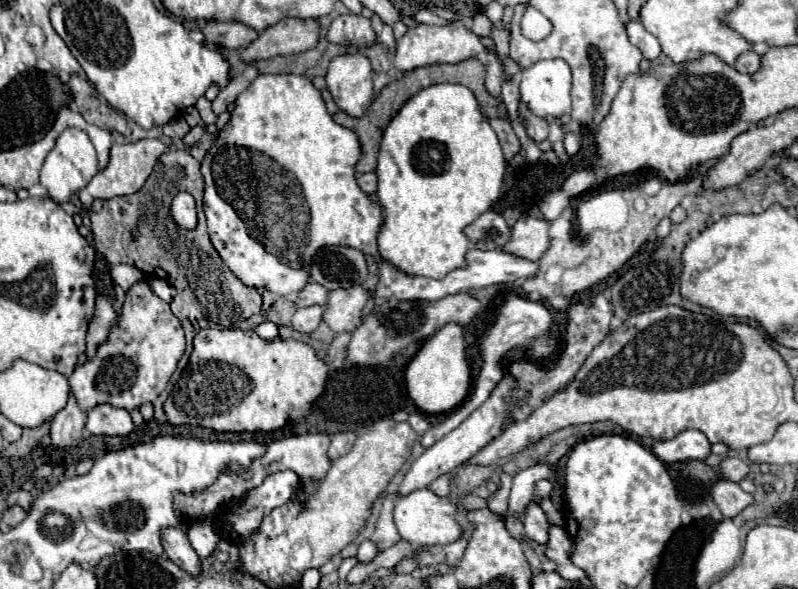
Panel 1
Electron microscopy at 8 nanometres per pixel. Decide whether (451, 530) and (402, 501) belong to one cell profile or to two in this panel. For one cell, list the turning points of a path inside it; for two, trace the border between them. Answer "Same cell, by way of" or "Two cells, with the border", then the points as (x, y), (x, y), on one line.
Same cell, by way of (438, 532)

